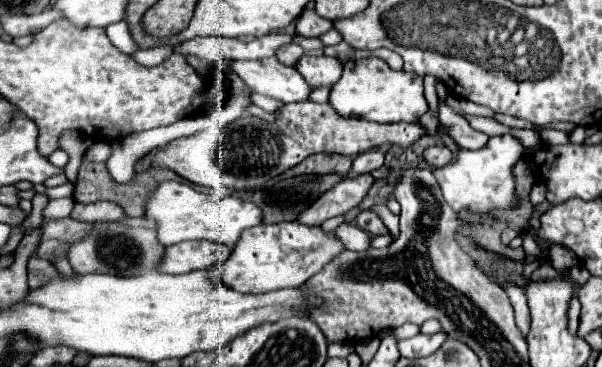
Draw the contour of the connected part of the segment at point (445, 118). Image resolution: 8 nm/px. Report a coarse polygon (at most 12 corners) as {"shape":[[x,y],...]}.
{"shape":[[441,100],[439,122],[467,150],[481,150],[489,136],[451,112]]}

